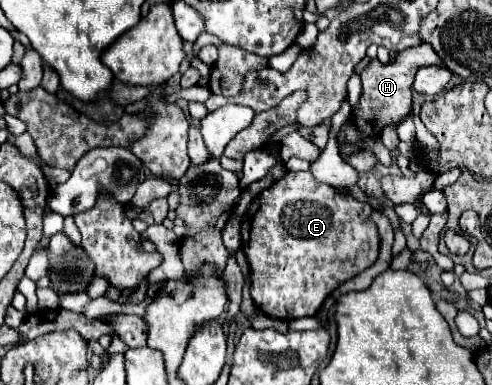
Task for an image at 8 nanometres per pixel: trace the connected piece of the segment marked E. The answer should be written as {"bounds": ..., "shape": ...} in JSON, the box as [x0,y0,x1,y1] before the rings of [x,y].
{"bounds":[242,172,380,320],"shape":[[[286,172],[284,178],[258,194],[242,216],[242,250],[250,262],[250,294],[258,310],[282,320],[316,316],[328,294],[376,262],[380,238],[374,222],[368,218],[370,212],[370,204],[340,194],[328,184],[318,184],[310,172]]]}

